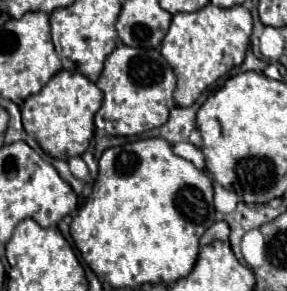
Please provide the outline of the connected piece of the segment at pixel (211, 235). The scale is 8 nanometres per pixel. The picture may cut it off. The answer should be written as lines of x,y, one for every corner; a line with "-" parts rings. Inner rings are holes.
218,221
218,223
214,223
210,229
206,229
206,233
200,237
200,245
204,247
204,245
216,241
216,239
220,239
220,241
228,241
228,235
230,235
230,227
228,227
228,223
226,223
226,221

